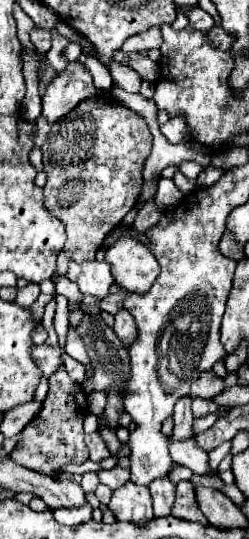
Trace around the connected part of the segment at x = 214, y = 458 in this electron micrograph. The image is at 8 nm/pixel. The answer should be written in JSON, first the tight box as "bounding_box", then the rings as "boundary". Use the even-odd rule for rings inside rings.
{"bounding_box":[209,442,231,472],"boundary":[[[223,442],[219,448],[215,448],[213,452],[209,452],[209,472],[211,472],[211,470],[217,470],[219,462],[223,460],[223,456],[225,456],[229,450],[231,450],[231,444],[229,444],[229,442]]]}

